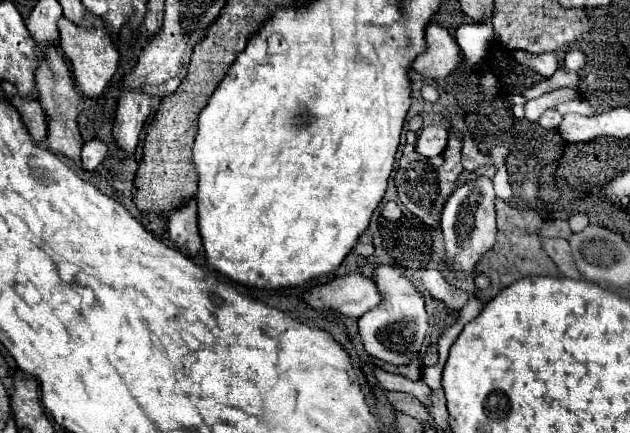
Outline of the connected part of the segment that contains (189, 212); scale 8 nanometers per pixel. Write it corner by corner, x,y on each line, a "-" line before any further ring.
195,197
183,205
183,209
175,209
175,213
169,213
167,219
169,237
175,245
185,247
189,255
197,255
201,249
201,237
197,227
197,203

